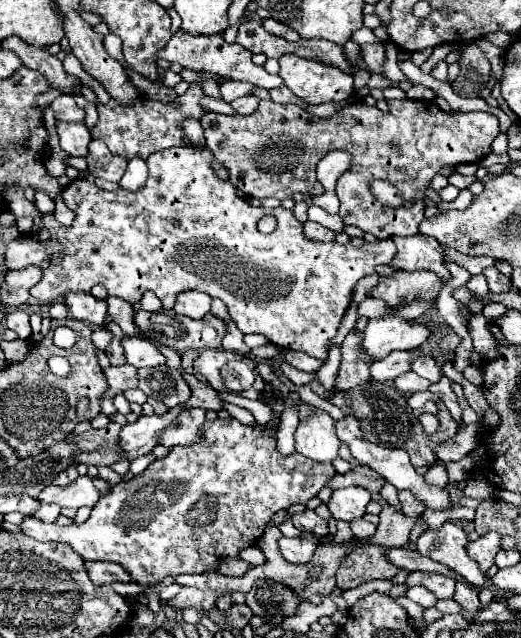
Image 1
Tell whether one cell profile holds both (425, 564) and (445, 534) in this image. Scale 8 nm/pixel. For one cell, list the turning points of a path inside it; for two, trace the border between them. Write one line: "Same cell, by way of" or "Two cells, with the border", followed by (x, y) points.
Two cells, with the border (417, 550), (424, 557), (430, 557), (430, 559), (446, 565), (446, 567), (452, 569), (461, 578), (464, 578), (465, 582)

